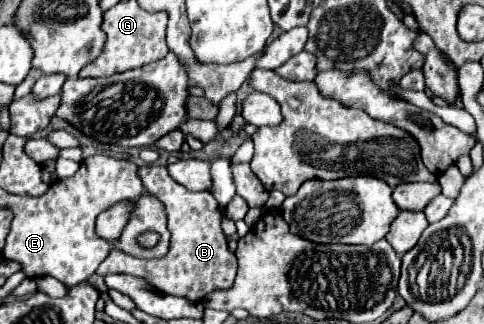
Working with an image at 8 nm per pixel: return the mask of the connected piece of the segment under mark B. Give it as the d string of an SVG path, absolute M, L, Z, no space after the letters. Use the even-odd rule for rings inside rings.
M163 163L143 165L137 169L137 175L145 187L145 193L159 199L167 213L167 227L171 233L169 251L161 259L137 259L125 255L119 249L111 249L109 257L99 265L99 275L111 273L127 273L147 279L155 289L185 297L191 301L203 301L207 293L215 289L225 289L233 285L237 273L237 257L227 247L227 237L221 231L221 215L217 211L217 201L209 191L187 191L183 185L175 183L167 175L167 167Z

